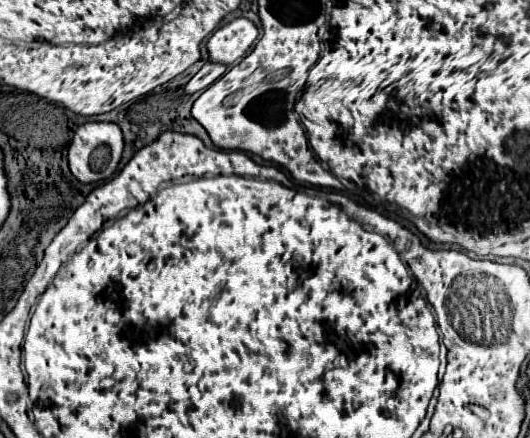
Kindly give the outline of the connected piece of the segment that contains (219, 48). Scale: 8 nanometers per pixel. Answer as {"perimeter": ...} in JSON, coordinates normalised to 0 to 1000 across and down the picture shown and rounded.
{"perimeter":[[[440,41],[425,59],[417,59],[391,96],[394,114],[394,137],[402,142],[421,142],[428,151],[443,146],[451,132],[462,128],[462,119],[474,110],[477,91],[485,87],[489,68],[485,59],[462,41]]]}

